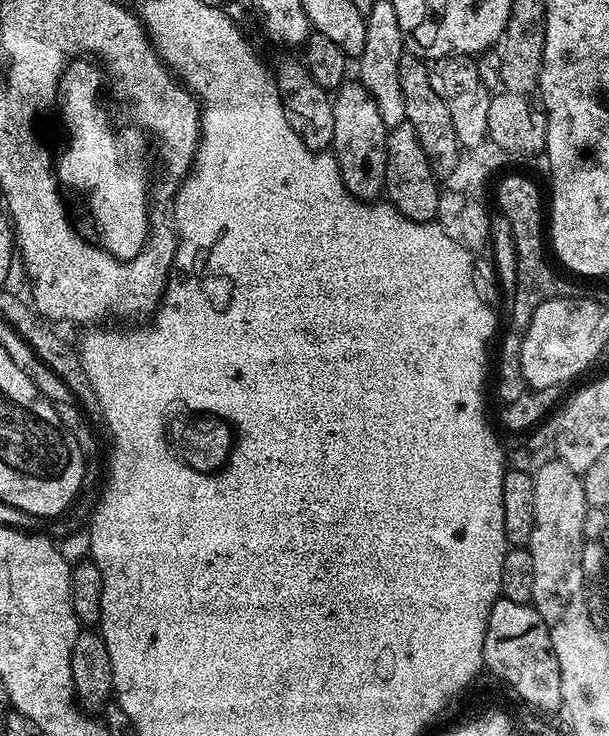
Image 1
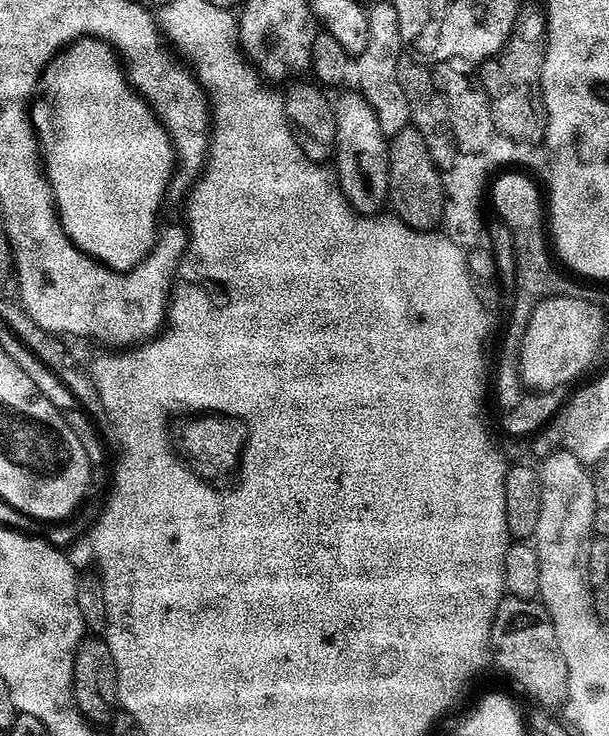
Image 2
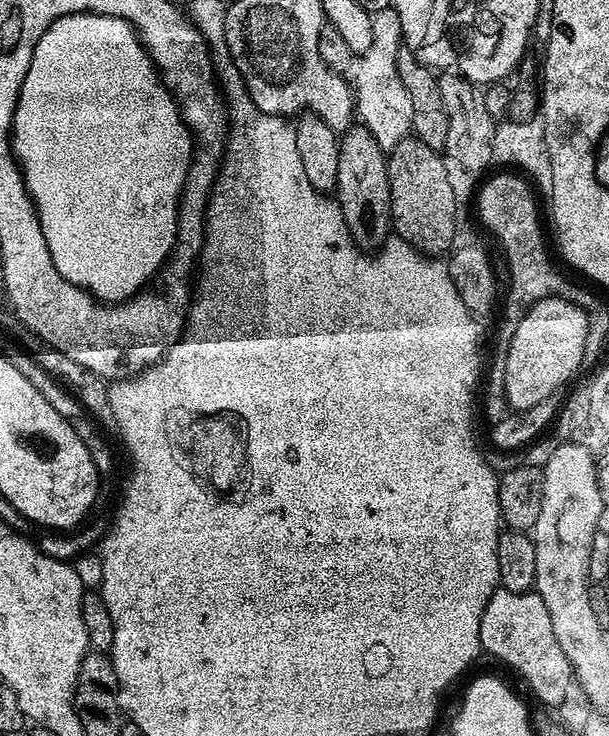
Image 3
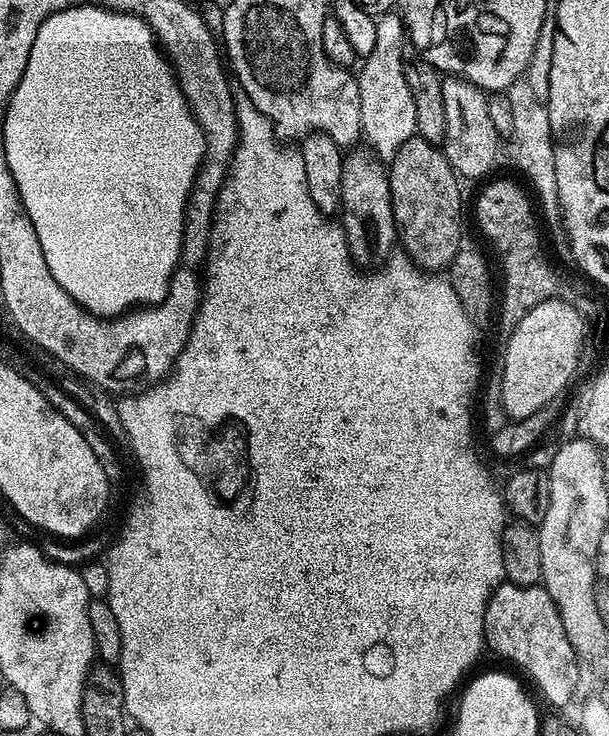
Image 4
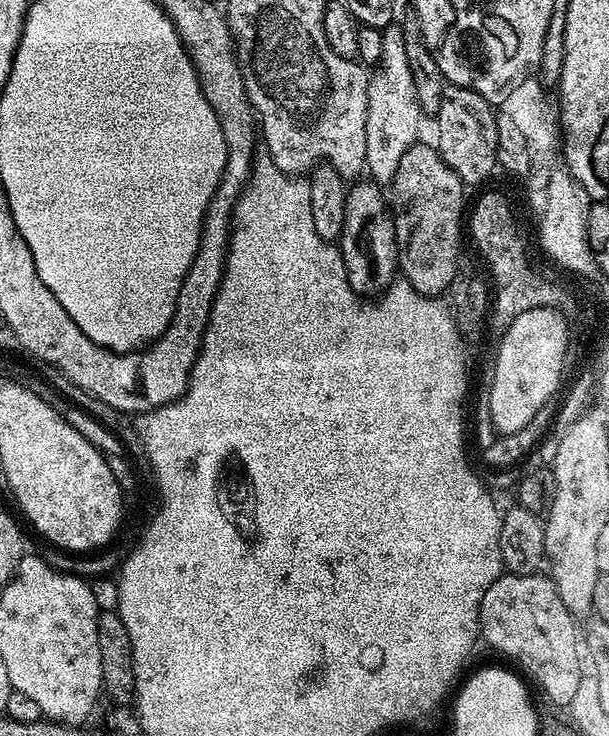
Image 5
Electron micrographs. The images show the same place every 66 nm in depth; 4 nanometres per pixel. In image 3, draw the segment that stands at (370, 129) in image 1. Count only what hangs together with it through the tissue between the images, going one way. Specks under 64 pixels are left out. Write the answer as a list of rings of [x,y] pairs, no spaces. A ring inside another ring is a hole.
[[[362,126],[349,127],[340,136],[338,154],[338,178],[334,189],[334,199],[340,205],[348,233],[361,250],[376,250],[390,236],[392,203],[390,202],[390,178],[388,177],[388,157],[374,142],[370,130]]]

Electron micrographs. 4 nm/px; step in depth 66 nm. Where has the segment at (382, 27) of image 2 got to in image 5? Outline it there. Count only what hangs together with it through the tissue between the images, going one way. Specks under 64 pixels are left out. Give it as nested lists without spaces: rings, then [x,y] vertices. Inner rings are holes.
[[[393,22],[382,31],[382,54],[379,64],[368,77],[368,117],[366,118],[367,175],[381,186],[391,185],[394,174],[410,146],[418,143],[418,126],[422,117],[416,86],[406,58],[406,41],[399,23]]]

